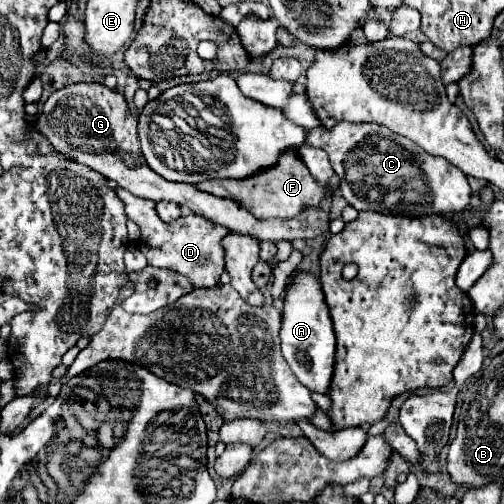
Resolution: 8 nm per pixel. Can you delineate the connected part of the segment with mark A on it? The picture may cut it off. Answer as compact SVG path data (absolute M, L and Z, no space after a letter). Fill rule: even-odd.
M299 271L287 283L279 339L281 339L281 353L289 363L291 371L295 373L295 377L309 391L327 393L333 377L333 363L335 363L335 333L333 333L333 321L321 285L317 277L309 271Z

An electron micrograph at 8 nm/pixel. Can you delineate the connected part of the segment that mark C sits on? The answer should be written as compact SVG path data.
M341 121L331 129L311 129L307 133L305 145L319 147L327 151L333 171L341 177L341 195L345 201L357 211L377 211L385 215L401 215L401 217L425 217L425 215L453 215L459 211L471 211L471 187L467 183L467 175L451 165L443 157L433 157L425 153L417 143L407 137L401 137L387 127L375 123L347 123Z

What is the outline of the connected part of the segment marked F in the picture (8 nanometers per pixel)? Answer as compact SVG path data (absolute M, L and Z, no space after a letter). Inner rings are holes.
M289 149L285 151L277 165L257 173L253 177L247 179L209 179L203 183L195 185L199 191L217 195L217 197L227 197L233 199L241 205L247 205L245 209L255 217L255 219L269 219L269 217L281 217L281 219L291 219L295 215L301 213L303 207L307 205L319 205L323 199L323 191L335 191L339 187L339 179L337 175L327 183L327 187L323 187L321 183L317 183L313 179L313 175L307 171L305 163L297 157L297 151Z

